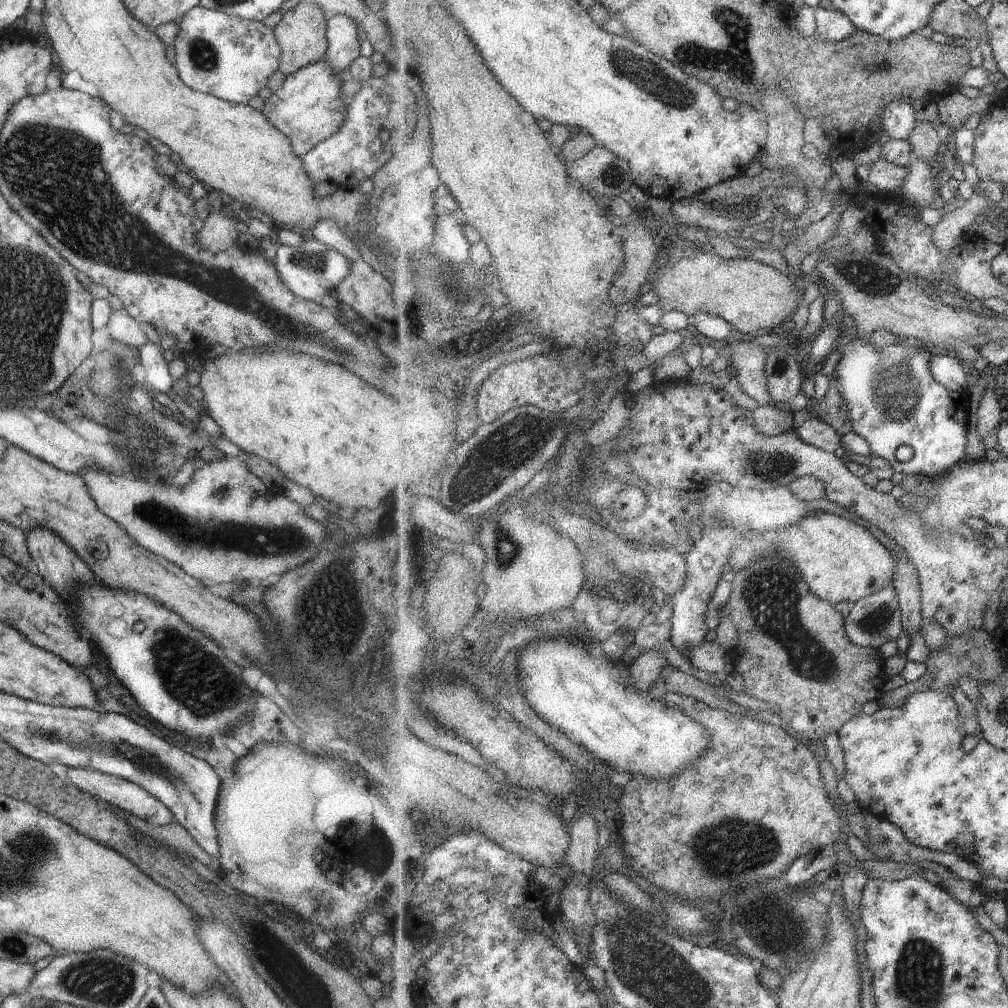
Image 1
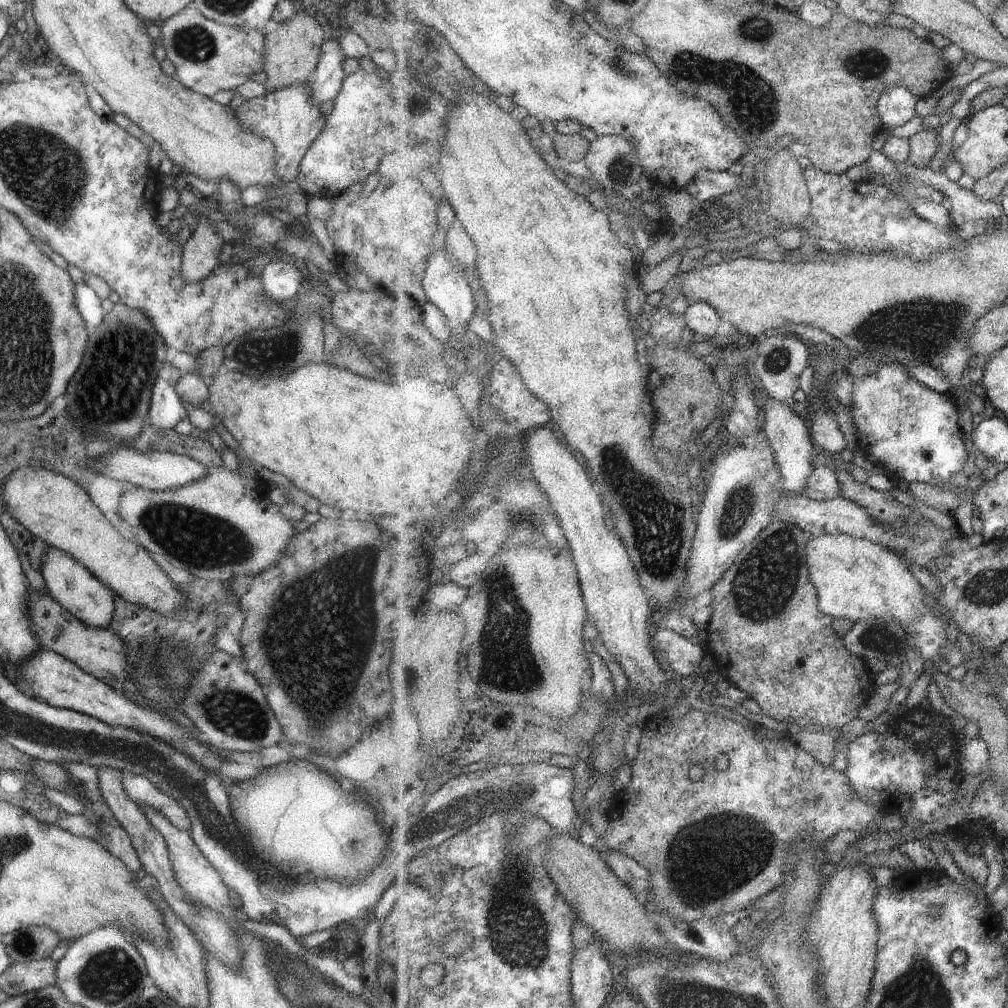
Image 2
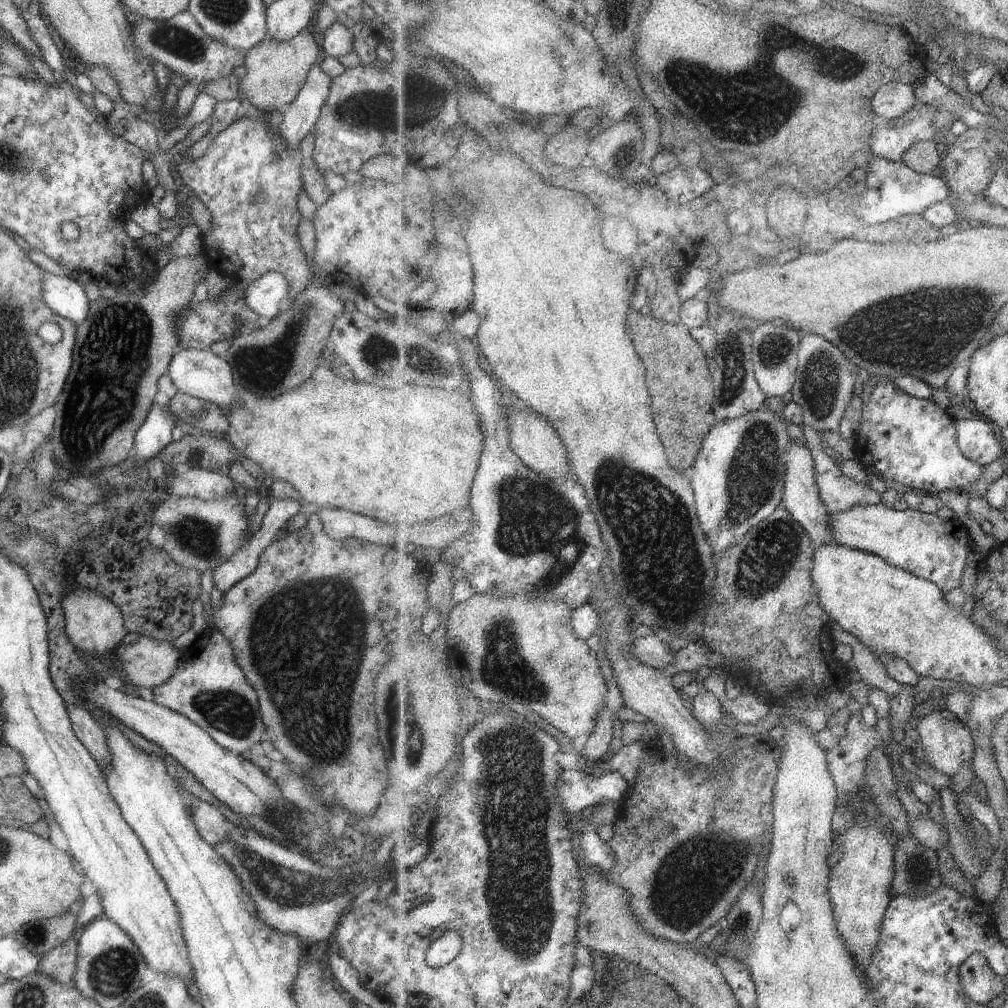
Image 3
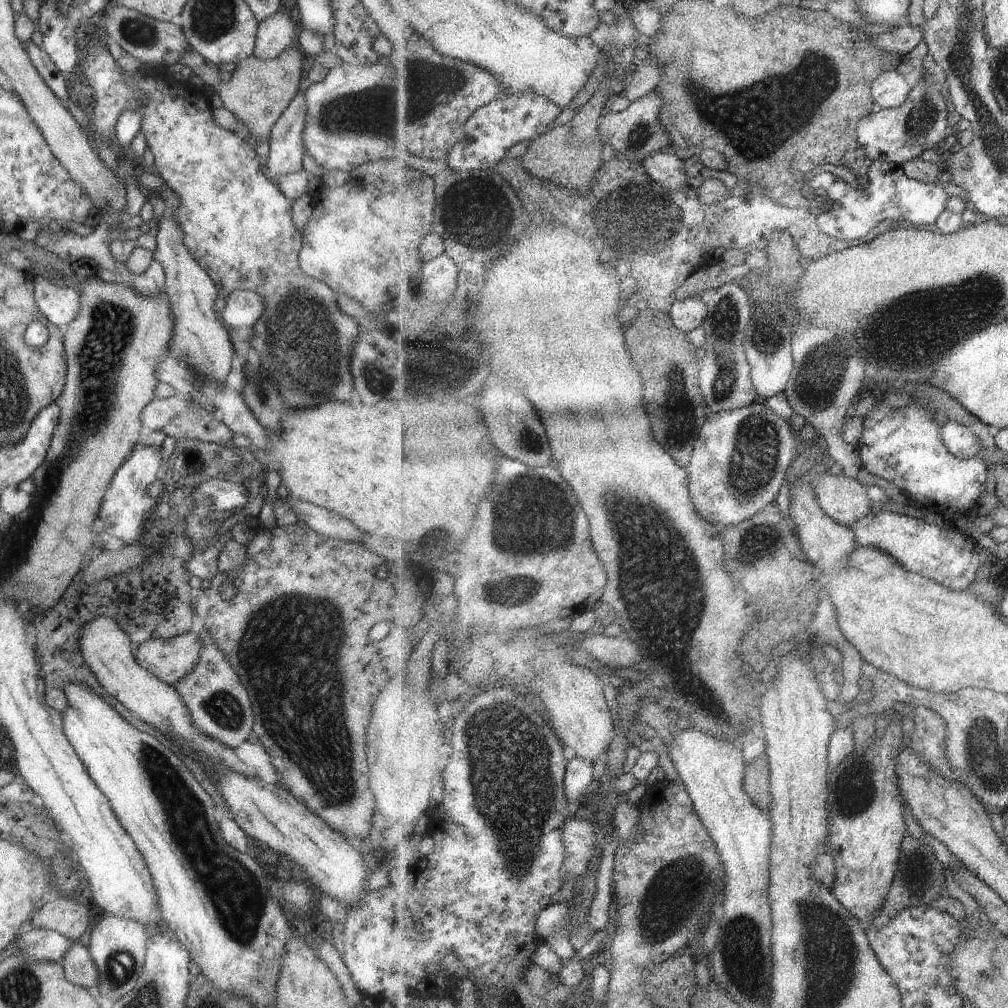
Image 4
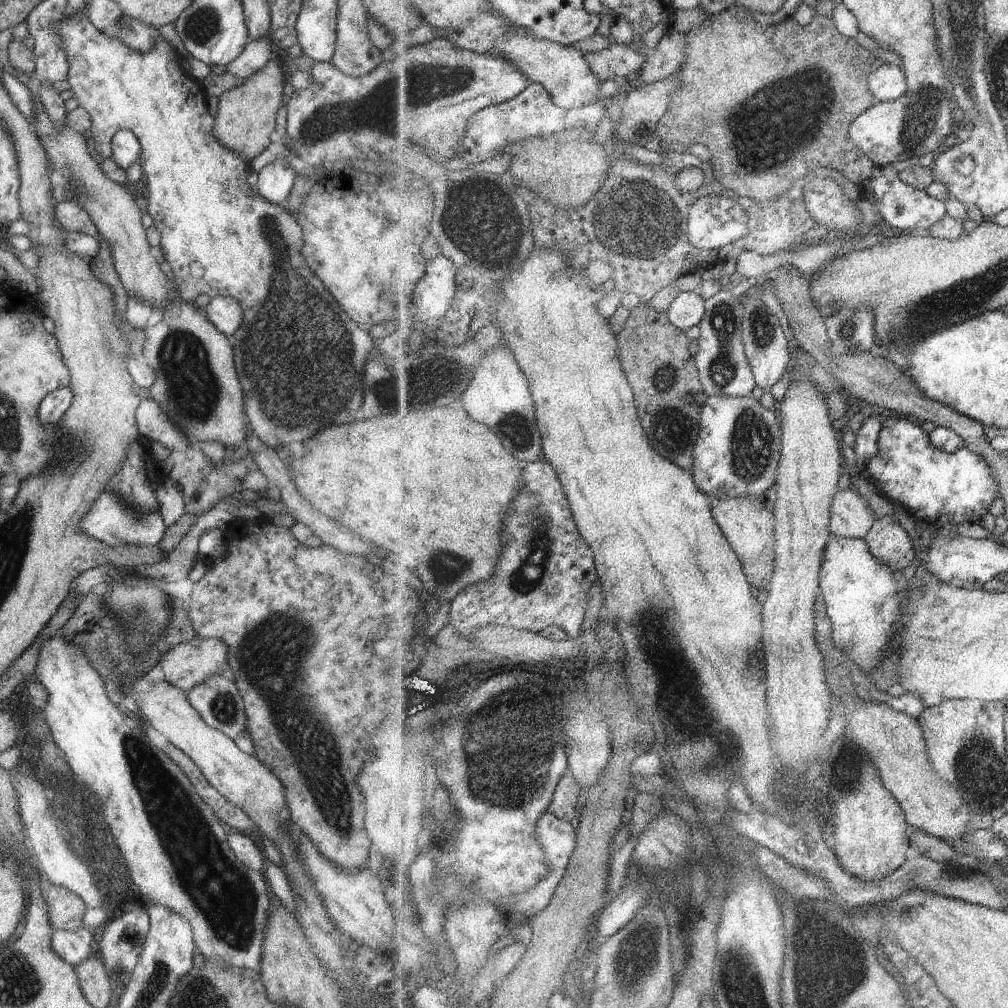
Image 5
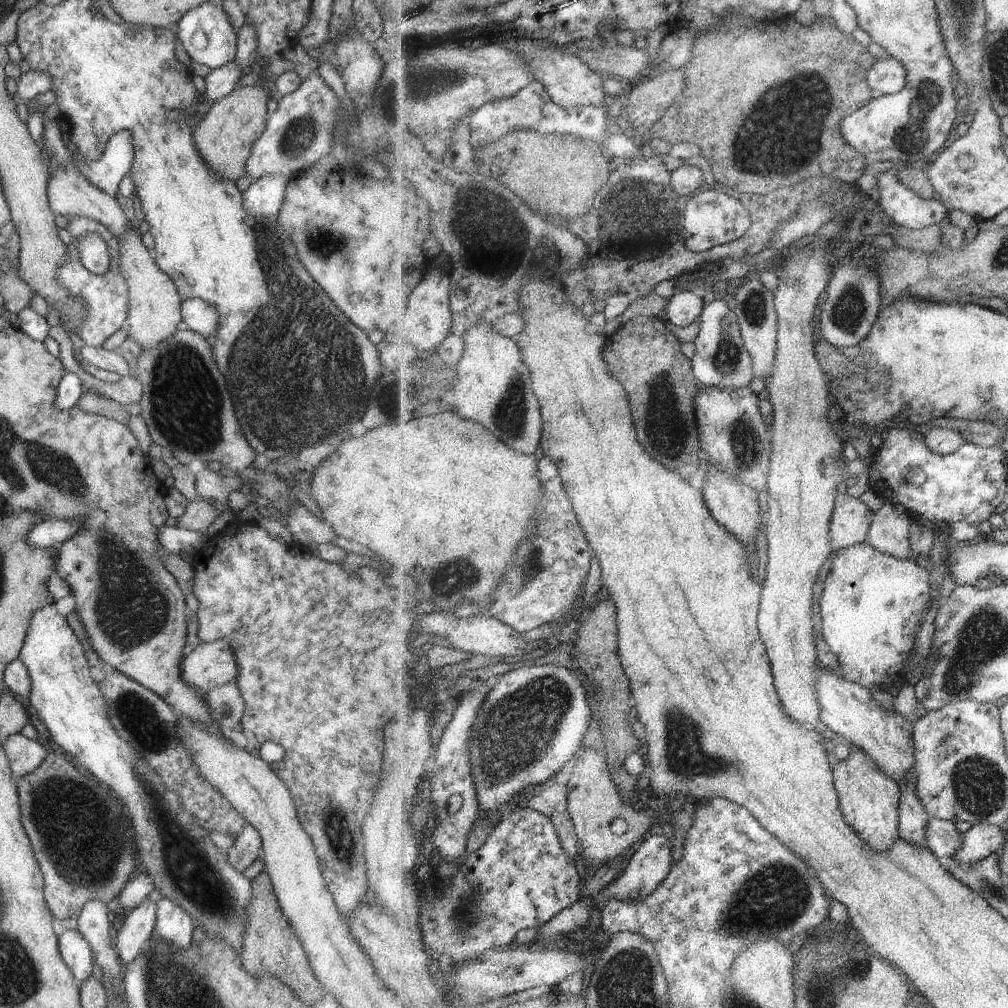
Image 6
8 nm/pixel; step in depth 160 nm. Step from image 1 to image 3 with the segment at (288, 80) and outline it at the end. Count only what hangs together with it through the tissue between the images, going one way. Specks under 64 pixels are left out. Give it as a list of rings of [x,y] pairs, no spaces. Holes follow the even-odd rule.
[[[280,111],[263,113],[264,118],[252,118],[242,113],[244,112],[240,112],[238,119],[215,136],[201,158],[186,161],[182,156],[181,162],[174,168],[174,176],[178,187],[201,200],[210,212],[210,228],[201,232],[204,253],[213,252],[215,248],[221,258],[229,260],[229,264],[235,266],[238,278],[248,283],[268,270],[279,271],[286,278],[286,296],[291,300],[313,280],[312,270],[297,242],[296,226],[299,224],[300,215],[296,198],[302,190],[302,180],[301,165],[295,164],[293,158],[300,152],[300,148],[286,147],[284,138],[278,133]],[[259,191],[264,192],[264,198],[255,201],[255,195]]]

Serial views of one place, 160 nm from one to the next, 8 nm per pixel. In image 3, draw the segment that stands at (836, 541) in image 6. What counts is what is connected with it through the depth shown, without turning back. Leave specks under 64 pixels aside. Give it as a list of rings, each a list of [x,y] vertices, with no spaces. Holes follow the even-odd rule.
[[[817,452],[815,468],[819,476],[819,490],[822,501],[831,515],[853,508],[855,505],[878,505],[883,496],[863,483],[851,480],[839,470],[839,466],[823,452]]]

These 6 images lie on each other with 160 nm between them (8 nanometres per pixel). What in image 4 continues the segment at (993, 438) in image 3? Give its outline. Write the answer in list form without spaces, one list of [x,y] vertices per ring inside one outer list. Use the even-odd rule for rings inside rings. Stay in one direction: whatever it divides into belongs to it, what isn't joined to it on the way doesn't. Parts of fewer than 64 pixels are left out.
[[[948,421],[940,428],[942,441],[946,447],[960,459],[972,459],[982,456],[982,442],[979,437],[964,424]]]

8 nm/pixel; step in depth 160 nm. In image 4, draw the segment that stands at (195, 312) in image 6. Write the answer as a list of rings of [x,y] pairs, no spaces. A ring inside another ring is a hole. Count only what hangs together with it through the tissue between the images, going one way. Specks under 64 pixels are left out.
[[[235,289],[229,292],[221,316],[221,324],[227,324],[233,328],[245,328],[251,326],[264,309],[264,298],[256,292],[247,289]]]

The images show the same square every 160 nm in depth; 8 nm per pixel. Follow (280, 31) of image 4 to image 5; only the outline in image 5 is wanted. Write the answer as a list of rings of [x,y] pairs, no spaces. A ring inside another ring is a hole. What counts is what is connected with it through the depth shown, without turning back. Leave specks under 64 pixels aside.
[[[268,36],[248,39],[244,49],[226,64],[226,72],[231,74],[230,76],[244,79],[260,69],[273,56]]]

